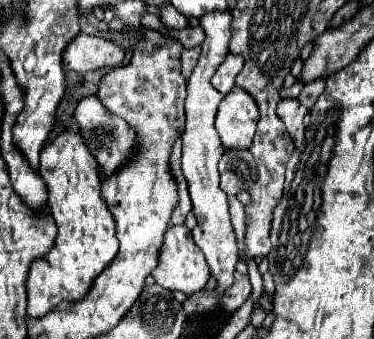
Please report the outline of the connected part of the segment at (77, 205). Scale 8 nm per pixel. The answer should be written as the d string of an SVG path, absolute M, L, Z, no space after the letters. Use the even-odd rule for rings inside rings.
M66 129L42 147L40 177L48 187L48 207L56 219L58 235L54 247L30 265L30 275L26 279L30 317L42 317L44 311L52 311L66 301L82 299L90 291L94 279L118 253L114 217L106 203L102 203L98 163L78 131Z

